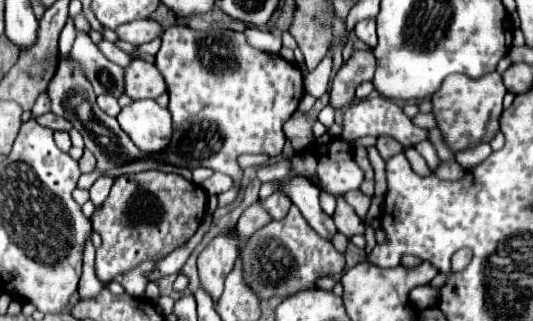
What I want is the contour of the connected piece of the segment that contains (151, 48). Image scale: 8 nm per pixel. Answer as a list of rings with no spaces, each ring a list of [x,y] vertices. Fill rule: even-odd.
[[[156,38],[156,40],[152,40],[152,42],[146,42],[146,44],[138,46],[130,56],[132,56],[132,58],[140,58],[140,54],[156,54],[158,50],[160,50],[160,38]]]

